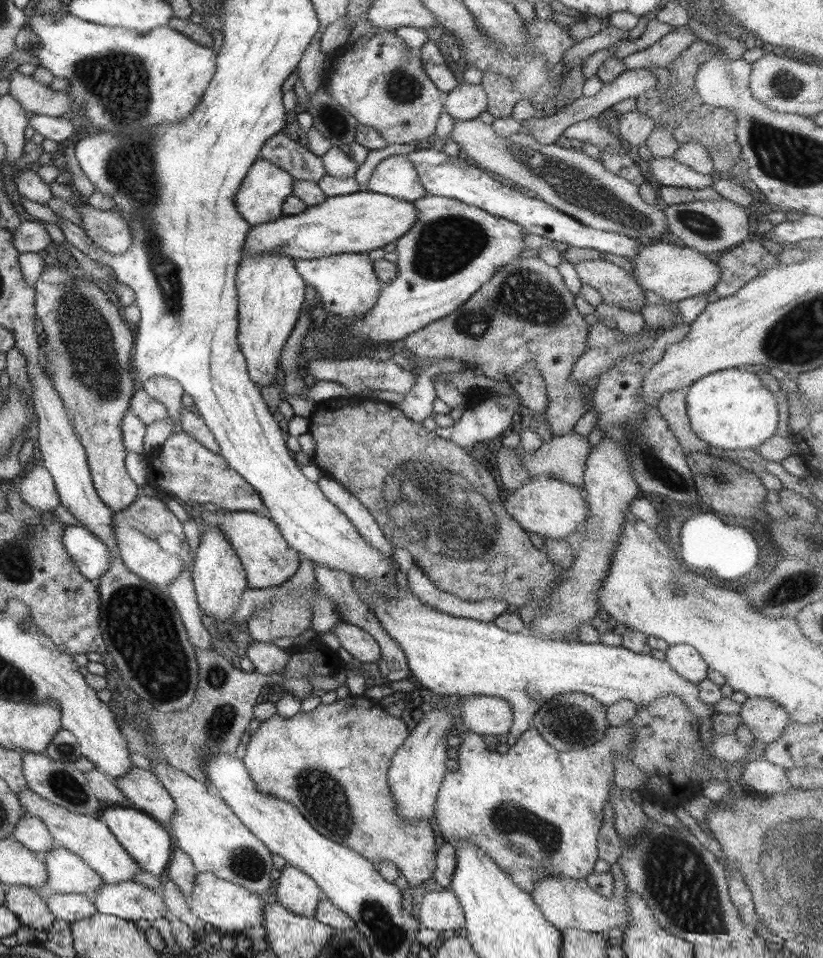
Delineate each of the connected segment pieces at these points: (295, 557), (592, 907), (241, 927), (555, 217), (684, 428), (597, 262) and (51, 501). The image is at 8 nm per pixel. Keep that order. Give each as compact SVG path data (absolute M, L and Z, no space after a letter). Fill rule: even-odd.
M204 512L204 524L216 524L246 573L246 586L250 588L279 588L282 582L289 580L299 568L301 556L291 550L279 534L275 523L267 517L259 517L254 512Z
M545 875L534 882L530 890L533 903L539 908L543 919L557 931L565 928L591 933L604 933L609 929L627 930L627 907L625 907L625 883L615 882L609 899L599 896L589 888L584 879L570 879L563 875Z
M197 872L194 876L194 885L191 897L187 900L191 914L199 918L204 924L209 924L218 934L237 936L248 932L253 926L263 923L263 906L265 897L250 893L246 888L221 880L211 873Z
M429 147L427 149L416 148L407 154L406 157L409 162L413 163L419 182L427 195L453 199L463 204L474 206L474 208L485 211L491 216L509 220L523 229L525 235L536 234L553 242L562 242L569 247L591 248L624 258L629 258L638 251L639 247L643 247L643 245L640 245L639 240L631 239L619 233L603 232L582 226L577 220L573 220L570 216L559 212L559 210L549 206L546 202L536 197L527 197L520 193L519 190L512 188L512 186L501 185L488 172L467 164L462 155L457 155L456 158L449 157L443 152L435 151Z
M686 389L665 391L660 394L656 407L685 455L693 452L705 452L709 446L699 440L689 429L689 419L687 419L685 410L685 395Z
M603 258L580 260L573 268L582 284L594 288L603 303L626 311L638 311L645 302L642 288L632 275Z
M37 464L23 476L18 484L19 499L29 508L41 512L52 511L59 505L59 496L55 491L51 475L41 464Z

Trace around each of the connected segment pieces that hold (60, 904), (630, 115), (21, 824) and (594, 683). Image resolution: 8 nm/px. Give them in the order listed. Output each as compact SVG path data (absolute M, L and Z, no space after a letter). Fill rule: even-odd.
M61 894L44 897L47 910L55 918L73 923L96 913L91 899L79 894Z
M636 109L621 115L621 121L617 122L619 140L623 140L629 148L643 145L656 123L655 120Z
M24 814L14 826L11 837L39 856L55 847L51 833L36 816Z
M355 577L353 590L367 605L368 611L377 619L385 634L397 643L401 649L409 672L419 682L421 688L431 690L438 696L469 697L493 696L505 700L512 712L512 725L508 730L517 738L532 724L533 715L551 698L566 692L580 692L591 696L596 702L607 708L618 701L628 700L636 707L647 706L652 700L670 694L676 696L687 711L697 719L698 724L707 720L714 713L714 705L702 703L698 697L698 686L681 678L667 662L657 660L650 654L635 654L626 648L603 645L599 642L586 643L581 639L575 641L556 641L536 637L525 631L519 633L505 632L493 623L477 622L467 618L457 618L436 611L423 605L410 591L401 598L382 599L366 589L364 580Z

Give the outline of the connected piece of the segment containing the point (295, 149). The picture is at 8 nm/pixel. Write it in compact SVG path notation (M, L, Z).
M283 132L269 137L259 149L258 158L269 160L287 171L295 180L308 180L317 184L326 174L320 157L301 147Z

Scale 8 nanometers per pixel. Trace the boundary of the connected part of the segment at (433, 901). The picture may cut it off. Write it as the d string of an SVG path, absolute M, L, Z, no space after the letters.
M447 888L441 891L429 891L423 895L419 904L419 927L437 933L464 927L464 917L457 899Z

